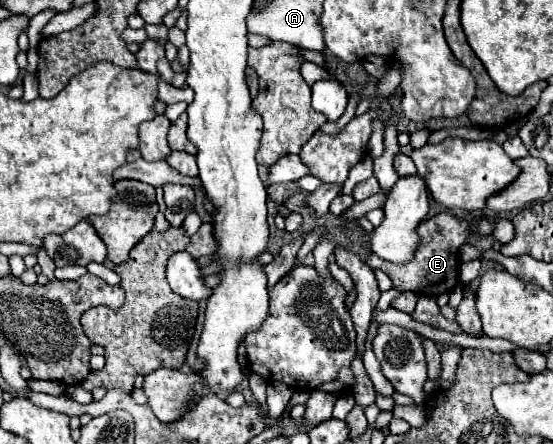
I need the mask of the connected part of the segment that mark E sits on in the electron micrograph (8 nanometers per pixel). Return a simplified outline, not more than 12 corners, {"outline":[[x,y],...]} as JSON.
{"outline":[[449,211],[419,225],[411,261],[371,253],[399,291],[437,297],[459,283],[459,249],[473,235]]}

